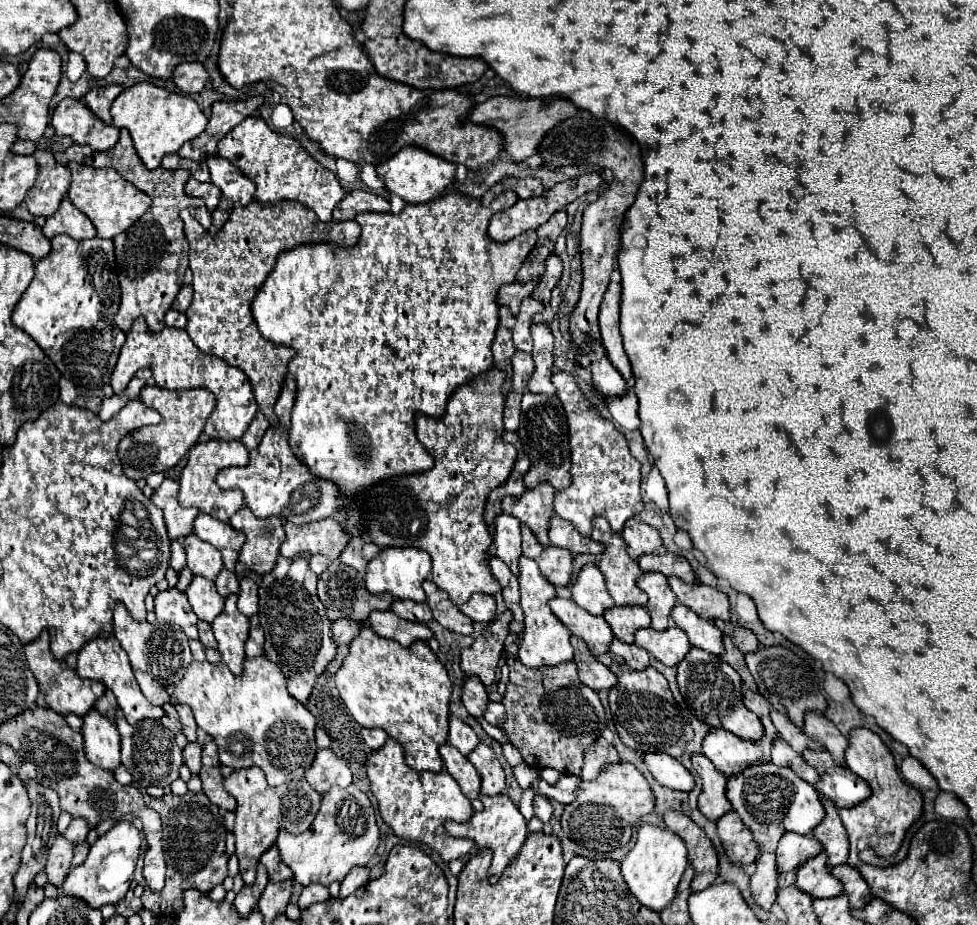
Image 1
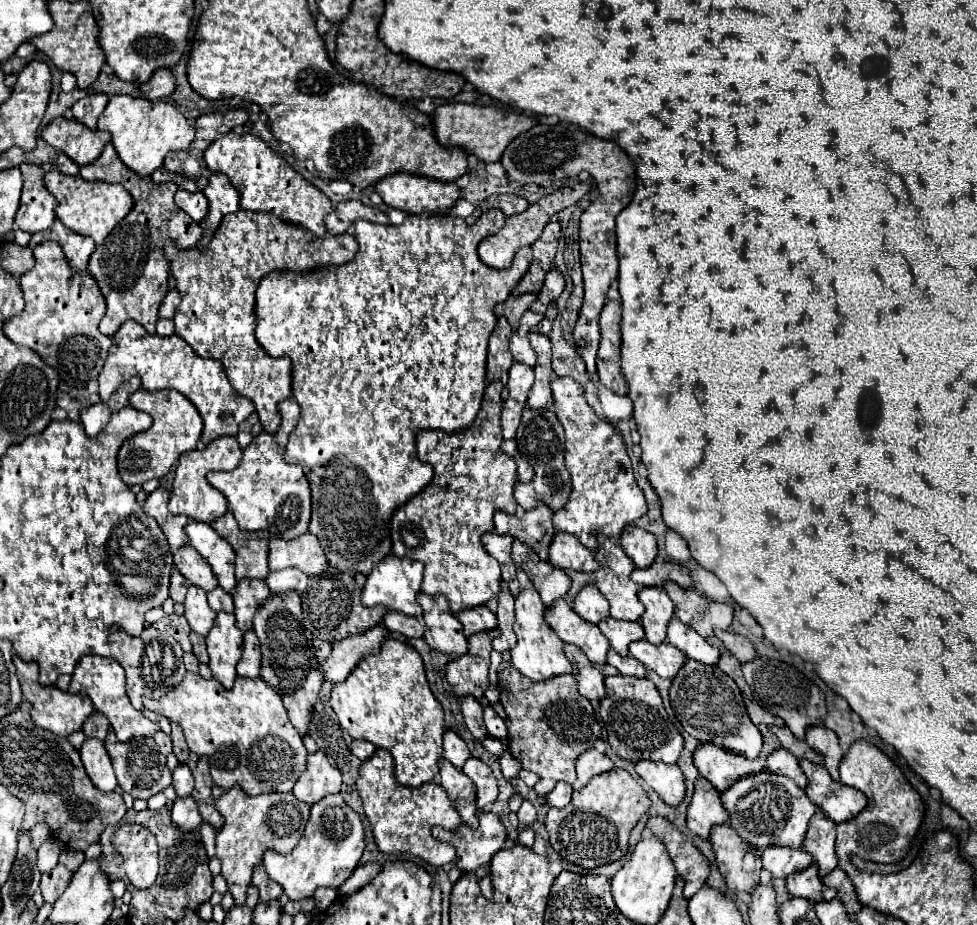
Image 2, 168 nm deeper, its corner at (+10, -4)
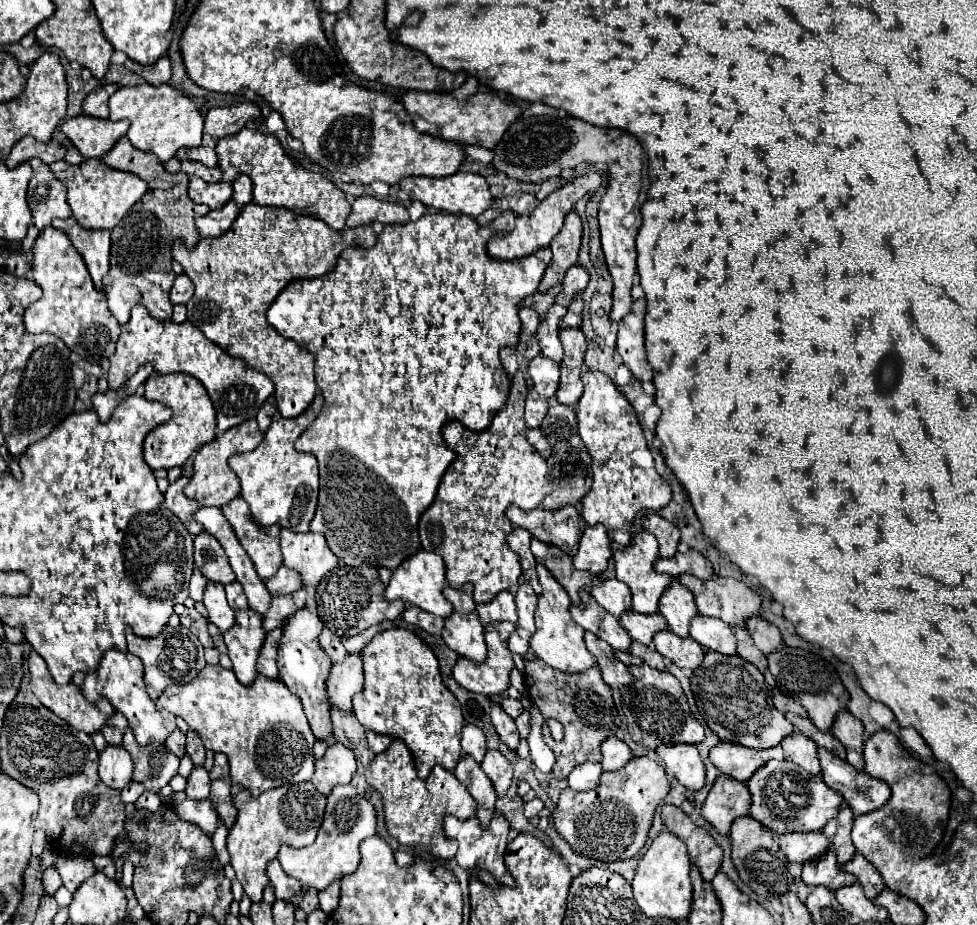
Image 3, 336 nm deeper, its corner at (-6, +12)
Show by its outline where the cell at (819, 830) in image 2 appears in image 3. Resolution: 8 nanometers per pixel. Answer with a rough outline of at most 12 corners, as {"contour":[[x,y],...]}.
{"contour":[[848,802],[822,830],[840,864],[856,852],[850,838],[854,814]]}

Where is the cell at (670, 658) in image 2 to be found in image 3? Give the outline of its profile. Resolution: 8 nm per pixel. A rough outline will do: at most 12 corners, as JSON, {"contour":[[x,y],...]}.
{"contour":[[668,630],[654,648],[682,670],[696,670],[706,650]]}

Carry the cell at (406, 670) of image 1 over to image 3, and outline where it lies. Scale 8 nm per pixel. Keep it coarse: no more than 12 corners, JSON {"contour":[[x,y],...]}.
{"contour":[[412,630],[362,650],[354,716],[400,738],[418,778],[454,770],[460,702]]}

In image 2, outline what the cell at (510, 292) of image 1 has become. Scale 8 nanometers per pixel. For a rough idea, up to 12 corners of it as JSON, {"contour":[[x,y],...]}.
{"contour":[[510,294],[504,302],[504,316],[512,330],[520,316],[536,300],[536,294]]}

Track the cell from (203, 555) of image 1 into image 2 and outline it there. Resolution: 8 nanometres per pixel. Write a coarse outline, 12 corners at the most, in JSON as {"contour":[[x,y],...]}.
{"contour":[[192,546],[174,552],[174,566],[206,592],[218,586],[210,564]]}

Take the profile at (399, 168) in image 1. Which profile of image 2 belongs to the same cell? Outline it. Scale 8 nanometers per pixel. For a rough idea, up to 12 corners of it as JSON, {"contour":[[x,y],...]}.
{"contour":[[386,176],[374,188],[406,214],[446,214],[454,182]]}

